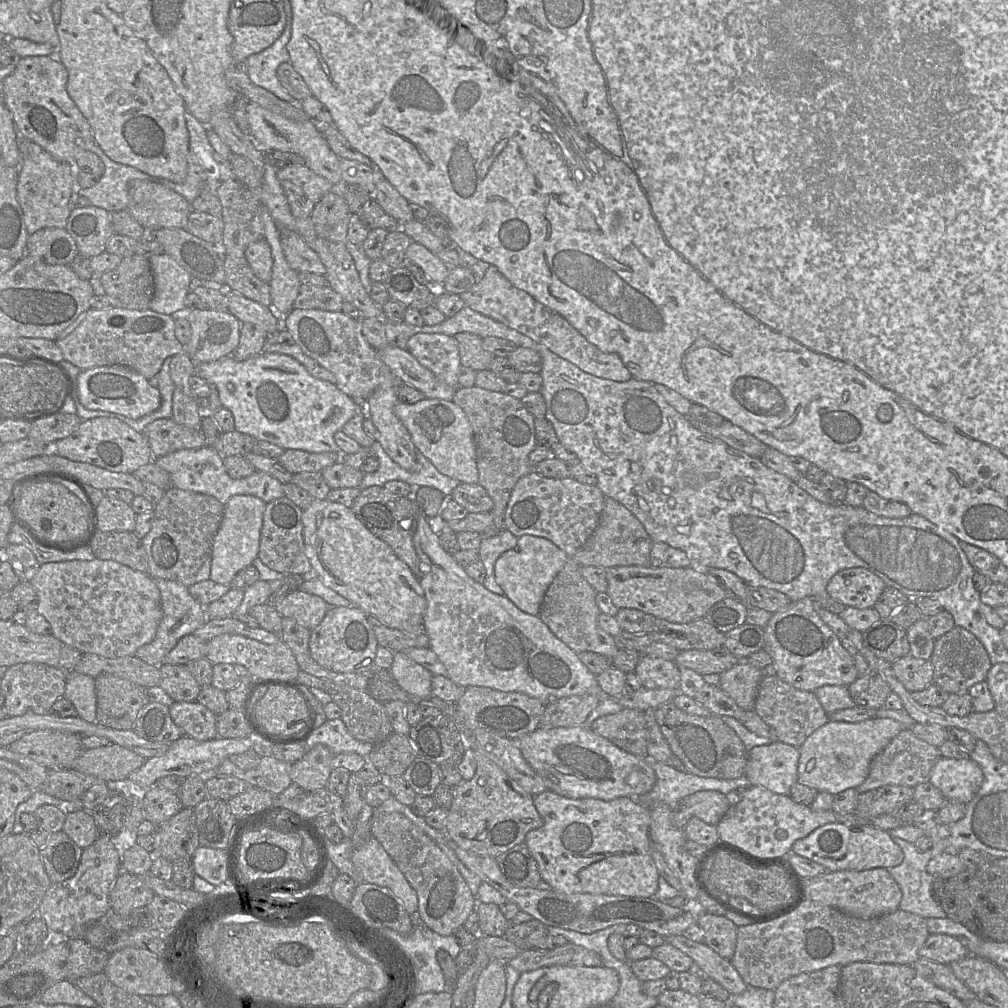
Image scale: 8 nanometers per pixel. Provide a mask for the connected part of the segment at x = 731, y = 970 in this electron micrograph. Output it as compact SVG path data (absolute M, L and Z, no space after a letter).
M683 935L669 936L665 942L687 954L703 970L705 977L718 982L730 995L740 994L747 988L731 962L720 957L704 942L692 941Z

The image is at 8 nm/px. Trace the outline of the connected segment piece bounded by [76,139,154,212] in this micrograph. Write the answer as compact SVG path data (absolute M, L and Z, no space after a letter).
M77 140L77 145L88 149L99 156L105 166L100 181L91 188L83 188L76 192L79 197L88 198L92 206L104 208L109 212L127 211L131 203L128 185L133 180L154 179L148 174L128 165L111 160L94 141Z

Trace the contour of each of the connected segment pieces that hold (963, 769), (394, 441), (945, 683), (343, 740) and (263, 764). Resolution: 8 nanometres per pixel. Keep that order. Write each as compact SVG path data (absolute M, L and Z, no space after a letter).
M941 756L930 775L930 782L947 800L968 804L980 789L984 774L977 762L970 757L950 759Z
M397 387L377 389L366 400L366 417L379 431L379 442L387 455L409 472L421 469L416 457L416 447L412 438L394 413L398 403Z
M954 626L934 642L930 658L933 666L933 683L948 694L966 694L969 689L986 680L992 664L981 641L970 631Z
M339 719L326 720L323 725L316 728L308 738L307 748L317 744L323 744L334 755L341 753L356 753L362 757L368 757L374 745L361 742L352 737L346 729L343 721Z
M264 753L259 764L253 769L242 770L227 758L214 769L214 774L232 775L276 796L292 783L289 776L290 765L276 759L270 753Z

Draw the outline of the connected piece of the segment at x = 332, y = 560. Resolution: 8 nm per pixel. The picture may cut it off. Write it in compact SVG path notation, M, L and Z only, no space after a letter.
M313 499L302 511L305 554L313 573L322 583L348 599L367 615L375 616L382 624L399 630L414 630L424 623L425 593L419 578L400 560L391 547L374 536L354 515L350 507L327 499Z

